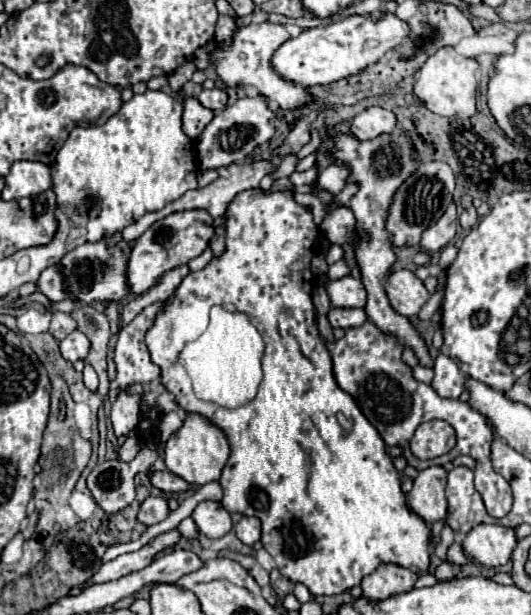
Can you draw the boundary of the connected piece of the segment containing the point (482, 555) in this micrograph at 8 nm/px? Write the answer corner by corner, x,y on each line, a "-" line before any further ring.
478,525
462,541
466,557
484,567
498,567
508,563
514,547
514,529
502,525

